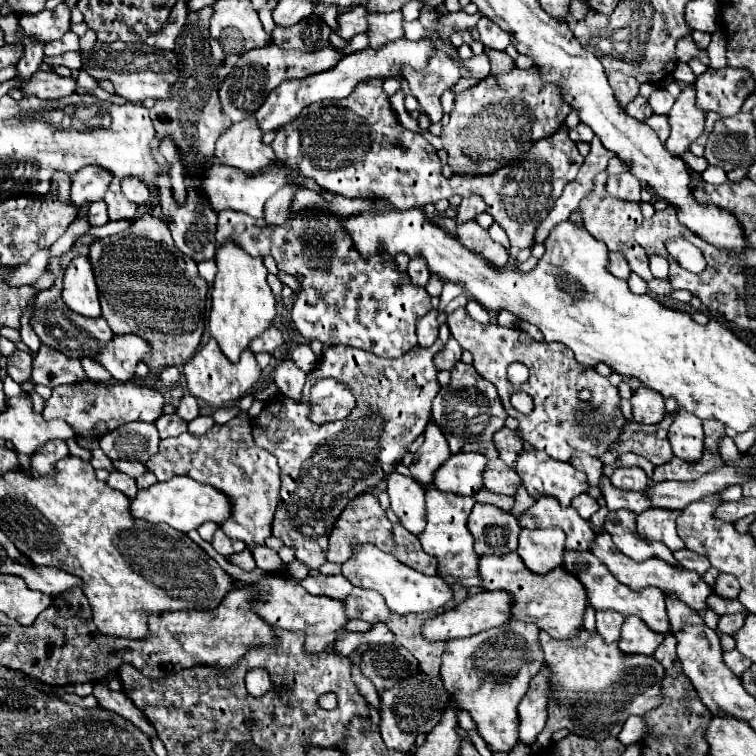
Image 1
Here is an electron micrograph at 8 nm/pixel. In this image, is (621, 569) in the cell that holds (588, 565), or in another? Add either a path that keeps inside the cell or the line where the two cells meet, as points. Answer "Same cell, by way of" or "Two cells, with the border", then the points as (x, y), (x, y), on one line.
Two cells, with the border (590, 550), (606, 565), (608, 571), (621, 584), (627, 585), (630, 589), (636, 591), (641, 591), (648, 587), (658, 588), (667, 593), (667, 595)

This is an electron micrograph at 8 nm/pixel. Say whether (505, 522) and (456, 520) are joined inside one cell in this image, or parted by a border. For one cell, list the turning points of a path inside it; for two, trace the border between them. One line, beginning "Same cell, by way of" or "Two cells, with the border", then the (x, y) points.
Two cells, with the border (477, 502), (468, 517), (467, 528), (474, 536), (474, 551), (480, 556)

